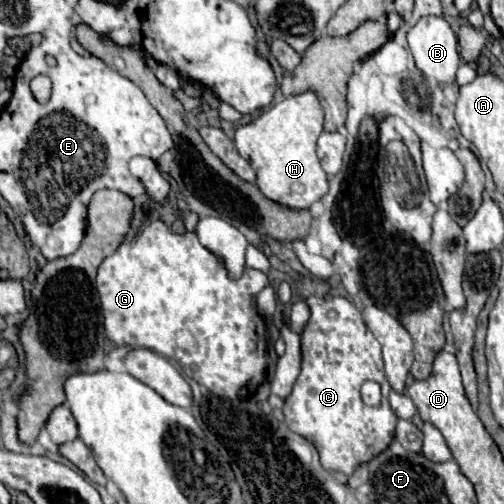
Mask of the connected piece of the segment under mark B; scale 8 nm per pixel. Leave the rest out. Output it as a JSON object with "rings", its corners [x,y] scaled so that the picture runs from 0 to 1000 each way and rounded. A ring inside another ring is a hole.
{"rings":[[[837,34],[813,62],[810,62],[810,93],[821,113],[825,133],[841,145],[845,157],[865,161],[865,165],[901,165],[905,157],[905,137],[913,125],[909,109],[909,73],[897,62],[893,46],[881,34]]]}

